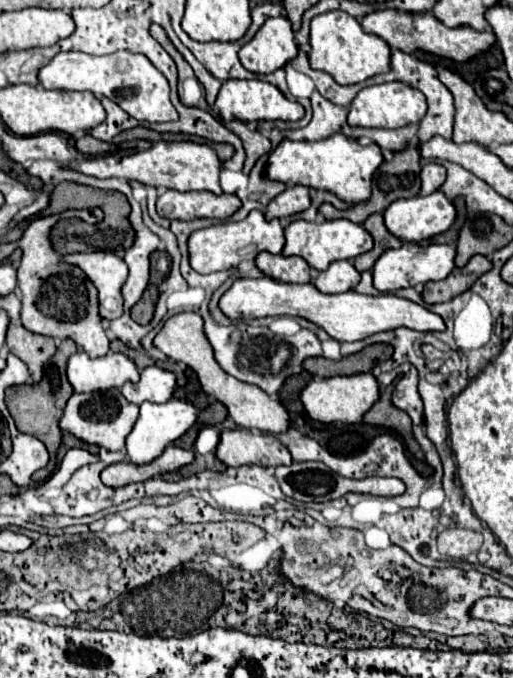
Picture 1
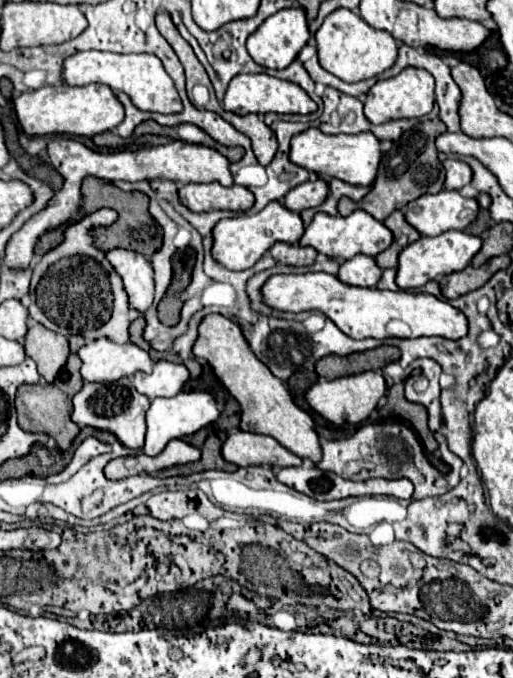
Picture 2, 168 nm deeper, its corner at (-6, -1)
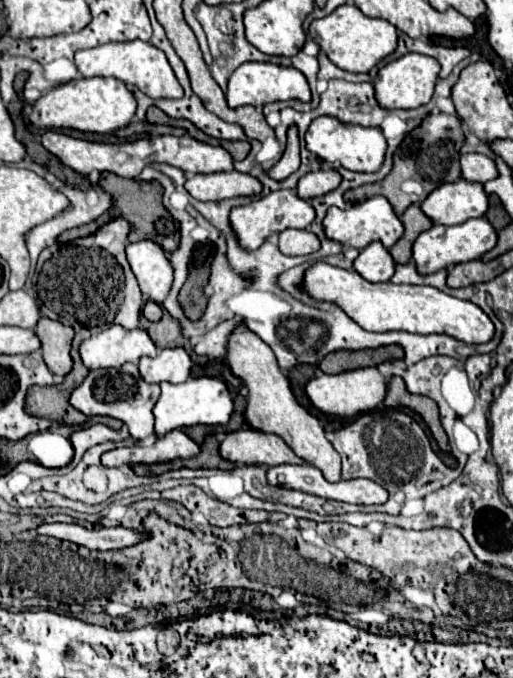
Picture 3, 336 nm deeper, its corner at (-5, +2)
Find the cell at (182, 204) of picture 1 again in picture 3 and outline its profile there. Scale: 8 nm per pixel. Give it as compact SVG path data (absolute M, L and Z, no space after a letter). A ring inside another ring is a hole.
M224 171L210 175L190 175L186 191L198 201L220 201L230 197L252 197L260 195L262 183L250 173Z

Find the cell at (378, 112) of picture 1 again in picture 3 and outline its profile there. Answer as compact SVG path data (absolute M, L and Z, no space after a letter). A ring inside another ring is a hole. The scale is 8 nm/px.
M406 53L378 71L374 79L376 99L386 109L416 109L420 105L426 105L432 99L438 73L440 73L440 63L434 57L420 53Z

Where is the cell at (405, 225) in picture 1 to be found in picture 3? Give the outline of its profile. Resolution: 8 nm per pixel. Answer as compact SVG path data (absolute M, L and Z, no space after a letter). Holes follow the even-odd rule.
M458 179L434 189L420 207L434 223L460 225L488 211L488 195L482 183Z

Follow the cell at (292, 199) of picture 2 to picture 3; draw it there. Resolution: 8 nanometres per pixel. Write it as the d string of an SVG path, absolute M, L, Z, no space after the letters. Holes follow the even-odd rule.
M320 169L320 171L312 171L308 175L304 175L300 181L298 181L298 195L302 199L314 199L314 197L320 197L324 193L330 193L334 191L338 185L340 185L342 177L338 171L334 169Z

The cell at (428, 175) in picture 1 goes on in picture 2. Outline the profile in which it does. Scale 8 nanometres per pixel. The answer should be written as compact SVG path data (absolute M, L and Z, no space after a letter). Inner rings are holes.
M445 160L445 188L447 190L461 190L471 180L471 168L459 160Z

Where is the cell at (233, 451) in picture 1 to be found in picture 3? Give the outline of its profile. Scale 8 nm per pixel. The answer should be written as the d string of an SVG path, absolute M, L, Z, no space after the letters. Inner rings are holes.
M240 429L228 433L220 443L220 455L232 463L242 465L282 465L294 463L302 465L304 461L286 445L286 441L278 435L262 433L256 429Z

